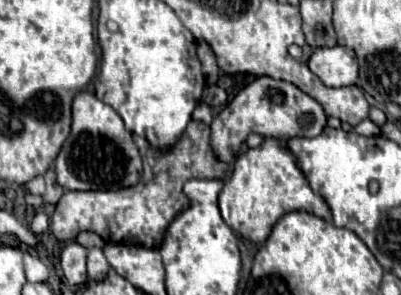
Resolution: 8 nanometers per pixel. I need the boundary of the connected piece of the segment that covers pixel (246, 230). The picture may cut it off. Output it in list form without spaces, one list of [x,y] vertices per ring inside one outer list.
[[[264,138],[258,148],[248,148],[244,154],[240,154],[234,162],[232,176],[224,182],[220,194],[232,194],[230,228],[254,244],[264,244],[276,220],[292,210],[306,210],[314,216],[320,216],[322,220],[332,222],[328,204],[322,202],[320,194],[312,192],[296,156],[290,152],[284,140]]]

